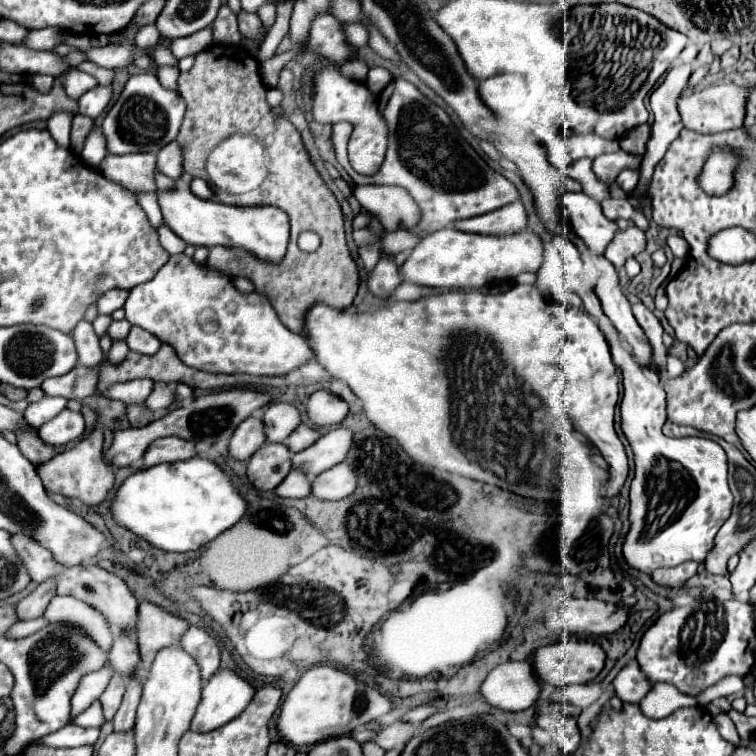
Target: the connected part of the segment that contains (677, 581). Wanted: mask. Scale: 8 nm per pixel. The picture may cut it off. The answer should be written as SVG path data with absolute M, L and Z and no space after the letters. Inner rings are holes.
M684 562L682 566L676 568L666 568L666 570L656 570L652 574L652 580L658 586L670 586L670 588L680 588L686 584L686 580L690 580L696 574L698 564L696 562Z

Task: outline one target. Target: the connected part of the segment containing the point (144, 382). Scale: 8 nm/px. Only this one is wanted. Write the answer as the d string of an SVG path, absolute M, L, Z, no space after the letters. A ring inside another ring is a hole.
M136 379L134 382L122 382L122 384L114 384L110 386L110 390L106 392L108 398L114 400L122 400L126 404L142 404L154 390L154 382L150 379Z

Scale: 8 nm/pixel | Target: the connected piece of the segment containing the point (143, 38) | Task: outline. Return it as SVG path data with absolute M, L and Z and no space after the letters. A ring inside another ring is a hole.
M144 26L140 32L138 32L138 36L136 36L136 44L138 46L152 46L152 44L156 44L160 40L160 32L158 32L158 28L156 26Z

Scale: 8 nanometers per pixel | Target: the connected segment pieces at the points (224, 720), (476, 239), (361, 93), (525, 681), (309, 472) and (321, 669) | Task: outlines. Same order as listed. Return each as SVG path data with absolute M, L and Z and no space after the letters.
M220 670L202 688L202 700L192 718L192 732L210 732L234 720L252 700L254 688L230 670Z
M442 228L426 234L422 242L412 250L402 266L406 282L432 288L474 288L492 280L514 280L522 272L538 272L544 262L544 244L540 236L530 230L492 236L492 234L468 234L456 228Z
M338 68L326 70L314 88L314 120L322 124L336 124L336 122L350 122L354 126L354 132L350 136L348 144L348 156L350 164L358 174L376 174L378 168L384 162L386 144L388 144L388 130L382 114L378 112L376 96L366 88L364 82L354 82L344 78Z
M530 660L496 666L480 686L480 694L490 706L508 712L530 708L538 700L540 690L542 686L532 672Z
M336 428L320 436L310 448L292 454L292 468L302 470L308 478L314 478L340 464L346 458L346 450L350 450L350 430Z
M314 666L294 684L294 688L284 698L280 716L276 720L276 730L284 742L292 746L314 746L316 742L344 736L356 726L376 720L390 710L392 702L376 688L368 688L332 666Z

